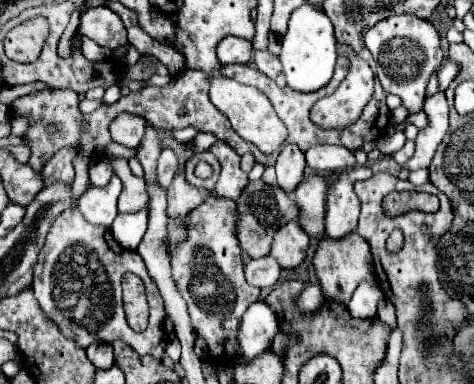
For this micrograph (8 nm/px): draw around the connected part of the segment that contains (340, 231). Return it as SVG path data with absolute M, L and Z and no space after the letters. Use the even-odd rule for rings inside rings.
M357 165L335 179L331 185L331 197L327 197L327 235L331 239L343 239L345 235L353 233L357 227L359 217L359 199L355 197L353 183L359 179L369 179L371 167Z

